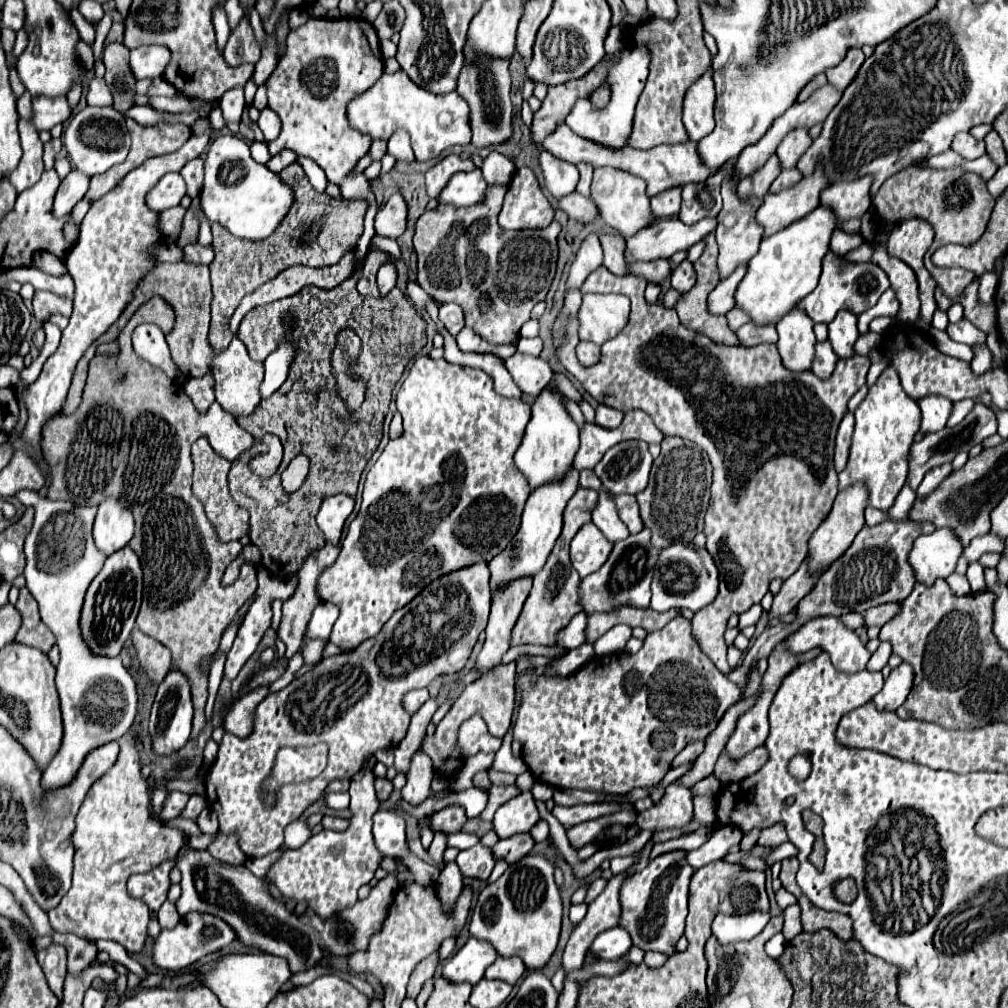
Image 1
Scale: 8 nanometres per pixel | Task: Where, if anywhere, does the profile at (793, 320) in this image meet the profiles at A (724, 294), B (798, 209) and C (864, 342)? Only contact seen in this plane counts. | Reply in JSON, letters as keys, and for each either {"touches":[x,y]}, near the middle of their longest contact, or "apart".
{"A":"apart","B":"apart","C":"apart"}

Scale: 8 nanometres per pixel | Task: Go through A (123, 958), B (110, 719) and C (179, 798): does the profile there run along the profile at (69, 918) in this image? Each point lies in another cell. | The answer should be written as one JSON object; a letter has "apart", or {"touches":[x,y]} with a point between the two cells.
{"A":{"touches":[114,941]},"B":{"touches":[127,733]},"C":{"touches":[161,807]}}

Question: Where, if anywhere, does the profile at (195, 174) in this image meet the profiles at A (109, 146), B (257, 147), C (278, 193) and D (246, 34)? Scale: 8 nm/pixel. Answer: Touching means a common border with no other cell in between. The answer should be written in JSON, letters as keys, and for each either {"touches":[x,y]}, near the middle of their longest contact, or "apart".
{"A":"apart","B":"apart","C":{"touches":[203,176]},"D":"apart"}

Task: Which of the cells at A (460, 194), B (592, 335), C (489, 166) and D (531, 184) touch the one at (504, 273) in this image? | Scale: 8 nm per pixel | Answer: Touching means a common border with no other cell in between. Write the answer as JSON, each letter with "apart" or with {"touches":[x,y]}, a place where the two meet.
{"A":{"touches":[467,205]},"B":"apart","C":{"touches":[496,184]},"D":{"touches":[516,229]}}

